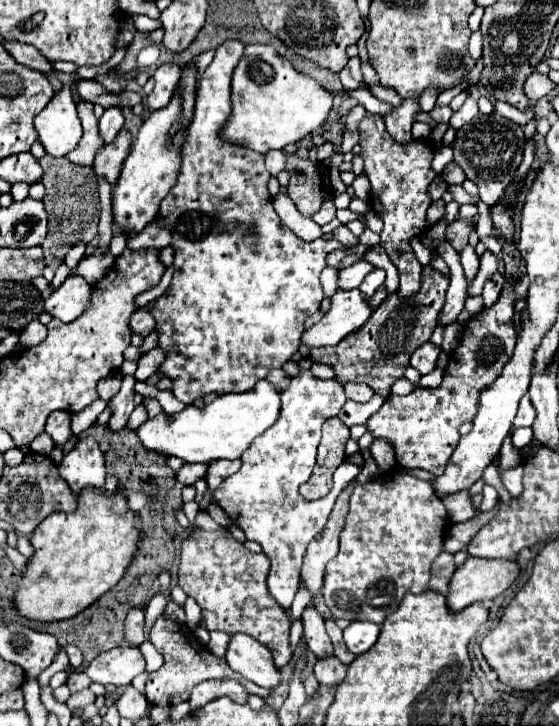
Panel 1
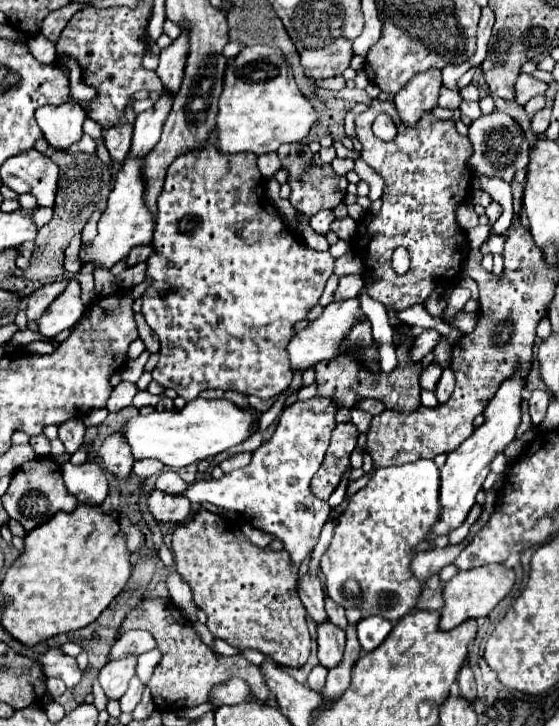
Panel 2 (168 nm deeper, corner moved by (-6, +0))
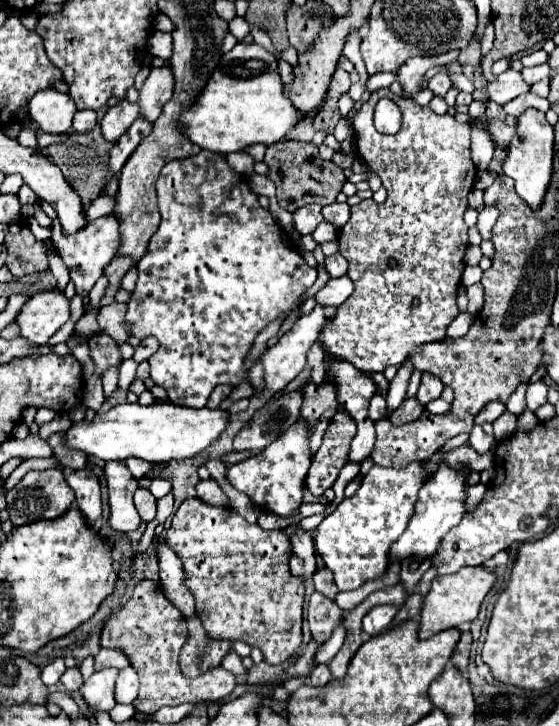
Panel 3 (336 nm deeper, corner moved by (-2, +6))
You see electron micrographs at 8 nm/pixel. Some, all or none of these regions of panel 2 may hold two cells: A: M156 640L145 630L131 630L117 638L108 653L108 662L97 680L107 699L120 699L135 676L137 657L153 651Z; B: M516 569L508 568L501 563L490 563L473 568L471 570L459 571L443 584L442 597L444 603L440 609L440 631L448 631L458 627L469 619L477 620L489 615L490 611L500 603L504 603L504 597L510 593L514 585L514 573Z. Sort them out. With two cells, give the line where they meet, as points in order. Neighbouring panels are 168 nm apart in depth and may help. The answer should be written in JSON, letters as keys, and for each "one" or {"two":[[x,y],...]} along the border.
{"A":{"two":[[136,658],[129,654],[121,658],[109,660]]},"B":"one"}

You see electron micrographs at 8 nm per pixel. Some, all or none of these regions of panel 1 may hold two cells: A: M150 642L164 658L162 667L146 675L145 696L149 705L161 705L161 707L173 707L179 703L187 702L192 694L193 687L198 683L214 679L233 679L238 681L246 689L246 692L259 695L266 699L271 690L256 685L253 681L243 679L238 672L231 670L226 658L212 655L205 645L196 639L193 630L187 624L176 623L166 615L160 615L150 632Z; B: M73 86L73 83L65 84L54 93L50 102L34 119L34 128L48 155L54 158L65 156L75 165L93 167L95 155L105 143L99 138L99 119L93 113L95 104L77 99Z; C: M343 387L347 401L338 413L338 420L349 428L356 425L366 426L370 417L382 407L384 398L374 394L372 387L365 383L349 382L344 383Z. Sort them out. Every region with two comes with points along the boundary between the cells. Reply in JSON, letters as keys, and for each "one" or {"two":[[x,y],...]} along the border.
{"A":"one","B":{"two":[[76,98],[75,109],[82,128],[82,134],[75,146],[65,156]]},"C":{"two":[[374,395],[366,402],[347,400]]}}

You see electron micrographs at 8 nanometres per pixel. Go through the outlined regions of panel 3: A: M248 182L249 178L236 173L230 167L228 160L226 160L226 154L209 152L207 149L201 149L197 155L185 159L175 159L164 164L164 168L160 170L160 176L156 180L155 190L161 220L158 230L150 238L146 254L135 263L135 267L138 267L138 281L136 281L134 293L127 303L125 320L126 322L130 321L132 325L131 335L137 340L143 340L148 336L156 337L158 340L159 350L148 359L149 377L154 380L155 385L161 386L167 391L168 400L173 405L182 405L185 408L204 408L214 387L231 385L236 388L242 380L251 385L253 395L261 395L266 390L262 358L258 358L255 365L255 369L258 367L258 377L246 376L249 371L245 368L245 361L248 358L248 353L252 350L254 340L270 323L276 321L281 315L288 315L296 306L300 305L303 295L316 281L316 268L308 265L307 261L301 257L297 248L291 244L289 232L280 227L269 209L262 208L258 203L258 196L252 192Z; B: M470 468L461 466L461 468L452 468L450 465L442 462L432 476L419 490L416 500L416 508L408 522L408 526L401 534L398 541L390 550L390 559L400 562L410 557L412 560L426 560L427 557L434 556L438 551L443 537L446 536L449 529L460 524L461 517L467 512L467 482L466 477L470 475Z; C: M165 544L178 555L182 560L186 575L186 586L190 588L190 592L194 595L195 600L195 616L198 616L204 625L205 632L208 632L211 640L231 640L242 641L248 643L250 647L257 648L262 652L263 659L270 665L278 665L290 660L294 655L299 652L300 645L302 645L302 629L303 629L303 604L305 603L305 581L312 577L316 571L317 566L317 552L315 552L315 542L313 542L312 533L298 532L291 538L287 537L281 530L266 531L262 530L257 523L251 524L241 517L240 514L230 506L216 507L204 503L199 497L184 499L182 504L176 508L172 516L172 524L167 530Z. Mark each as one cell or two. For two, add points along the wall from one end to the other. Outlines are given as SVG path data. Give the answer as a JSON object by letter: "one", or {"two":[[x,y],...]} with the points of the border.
{"A":"one","B":"one","C":{"two":[[290,538],[291,557],[288,561],[288,568],[294,576],[298,576],[303,580]]}}

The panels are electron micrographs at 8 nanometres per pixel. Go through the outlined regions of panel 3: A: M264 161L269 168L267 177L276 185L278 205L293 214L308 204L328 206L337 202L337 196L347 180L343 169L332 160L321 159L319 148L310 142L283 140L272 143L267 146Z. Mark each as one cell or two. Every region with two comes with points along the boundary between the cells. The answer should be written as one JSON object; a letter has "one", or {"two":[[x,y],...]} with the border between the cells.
{"A":"one"}

